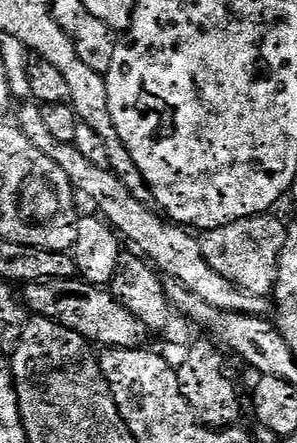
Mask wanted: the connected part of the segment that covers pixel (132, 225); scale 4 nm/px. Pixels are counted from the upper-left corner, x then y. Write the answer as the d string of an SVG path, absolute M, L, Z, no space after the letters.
M33 103L20 109L16 122L21 133L27 135L27 139L31 140L33 146L38 147L43 155L47 156L50 164L57 167L68 179L68 181L81 193L83 193L89 200L93 201L94 205L101 209L100 216L108 221L113 226L114 230L126 242L130 241L132 248L136 250L140 256L144 257L146 261L157 271L158 274L170 277L173 281L178 281L179 284L185 288L184 292L191 296L198 296L204 303L210 304L211 307L218 308L222 311L239 312L246 314L265 315L270 312L271 305L268 300L254 293L244 293L236 285L232 285L227 279L223 279L215 270L205 262L205 256L201 253L200 240L188 228L182 227L168 219L166 219L160 212L148 209L139 198L133 197L133 193L127 186L113 173L111 170L103 168L95 164L91 164L85 160L83 155L79 153L78 149L73 145L59 143L57 139L52 138L51 133L43 127L43 117L40 108Z

